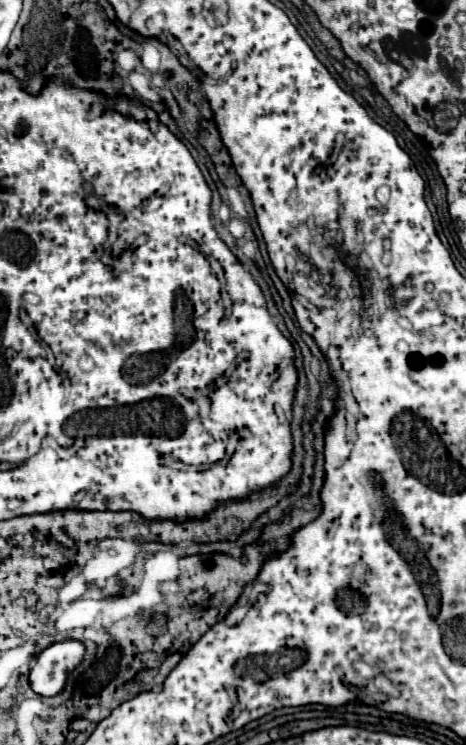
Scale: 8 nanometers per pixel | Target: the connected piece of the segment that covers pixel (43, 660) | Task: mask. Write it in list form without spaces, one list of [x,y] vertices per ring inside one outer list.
[[[66,640],[38,654],[30,670],[30,686],[40,696],[54,696],[64,688],[70,670],[82,660],[84,644]]]

